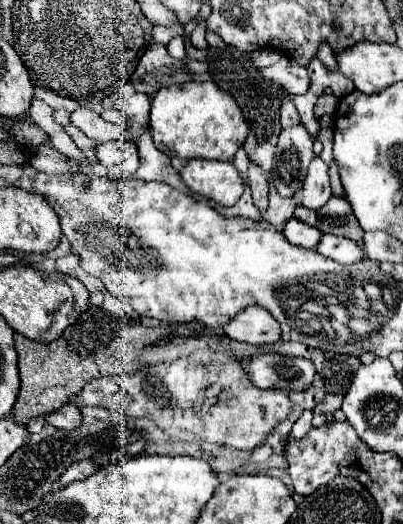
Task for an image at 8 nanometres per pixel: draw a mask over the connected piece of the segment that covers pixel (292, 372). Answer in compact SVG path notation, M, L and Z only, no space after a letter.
M272 352L252 356L244 372L256 388L280 390L306 390L316 376L314 364L310 360Z

